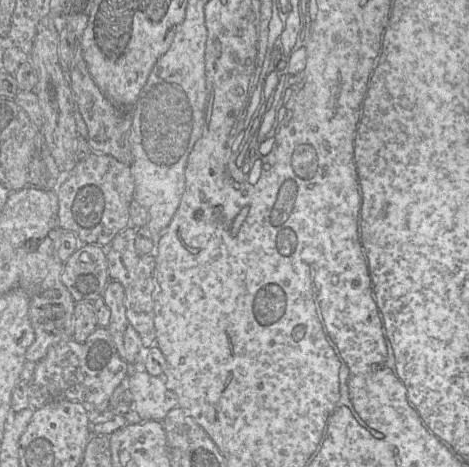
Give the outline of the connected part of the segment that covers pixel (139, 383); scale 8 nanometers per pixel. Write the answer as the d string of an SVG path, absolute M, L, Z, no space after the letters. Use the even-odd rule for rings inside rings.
M132 368L127 377L132 393L132 409L124 415L127 424L143 420L163 421L168 412L178 406L174 392L165 386L162 376L152 376L143 368Z

